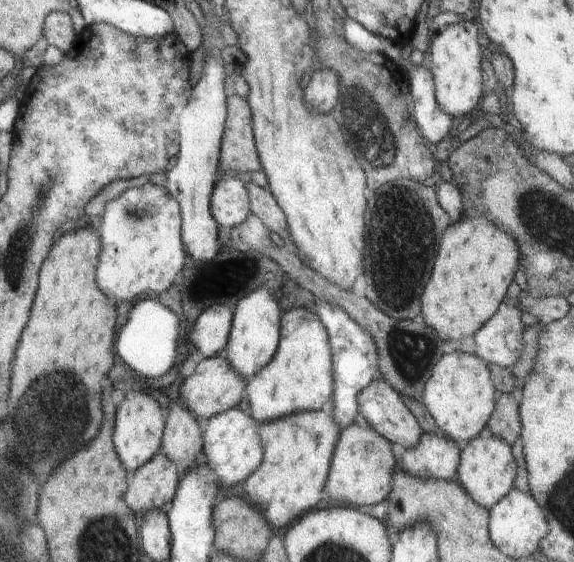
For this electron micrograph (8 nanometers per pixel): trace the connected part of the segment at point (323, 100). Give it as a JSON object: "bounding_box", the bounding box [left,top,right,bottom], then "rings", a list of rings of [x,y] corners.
{"bounding_box":[304,68,340,114],"rings":[[[318,68],[304,89],[304,98],[309,102],[310,109],[329,114],[336,105],[338,93],[340,93],[338,73],[332,69]]]}

